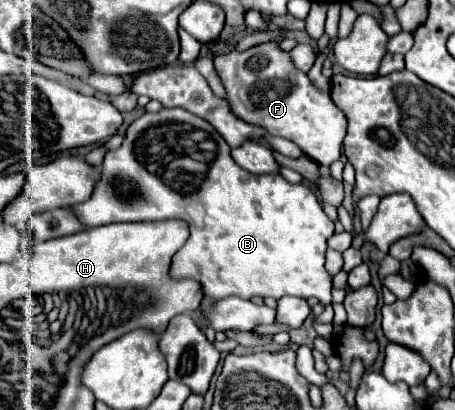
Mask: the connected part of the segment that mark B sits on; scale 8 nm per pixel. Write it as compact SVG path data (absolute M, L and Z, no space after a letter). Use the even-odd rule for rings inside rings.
M173 107L157 113L145 113L129 125L123 145L105 155L101 179L95 185L91 199L71 209L75 209L75 217L79 217L87 227L127 221L185 221L191 235L175 253L169 273L171 279L193 277L199 281L209 301L221 301L231 295L243 299L251 299L255 295L273 299L293 295L303 299L317 297L321 303L331 305L331 277L323 263L327 239L333 235L333 221L323 213L317 195L305 183L287 183L279 173L275 179L269 179L273 175L251 175L233 161L229 151L227 141L217 133L217 129L211 127L209 121L203 121L203 117L187 113L187 109ZM159 133L179 133L179 139L197 141L189 155L195 155L195 161L205 163L207 171L195 193L183 195L173 191L137 161L135 151L129 157L129 141L135 145L143 135L151 137ZM115 179L133 183L139 195L123 197L113 193ZM201 207L205 213L203 227Z

